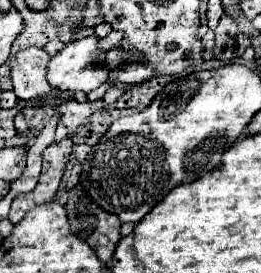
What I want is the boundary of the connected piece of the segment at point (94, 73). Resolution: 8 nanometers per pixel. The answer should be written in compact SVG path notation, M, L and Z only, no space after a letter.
M91 34L81 40L69 42L59 54L49 60L49 84L59 90L91 92L109 80L109 68L97 66L97 58L107 50L99 48L101 38Z

